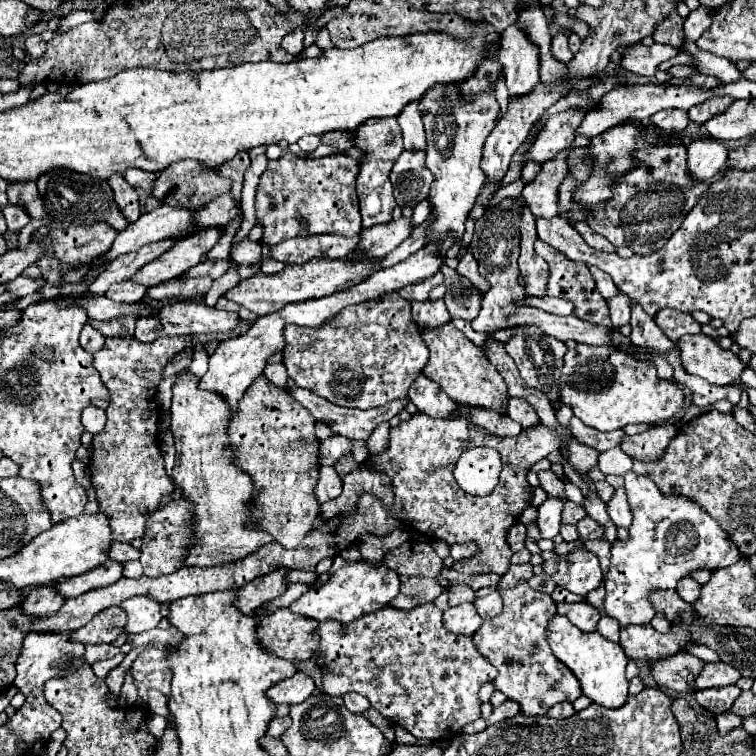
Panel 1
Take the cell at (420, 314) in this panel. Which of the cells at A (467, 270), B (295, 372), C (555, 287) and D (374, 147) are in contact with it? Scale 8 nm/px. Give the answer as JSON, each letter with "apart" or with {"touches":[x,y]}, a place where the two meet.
{"A":"apart","B":{"touches":[411,316]},"C":"apart","D":"apart"}

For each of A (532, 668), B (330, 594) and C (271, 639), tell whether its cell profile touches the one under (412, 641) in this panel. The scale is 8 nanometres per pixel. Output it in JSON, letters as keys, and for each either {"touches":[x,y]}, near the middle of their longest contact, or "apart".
{"A":{"touches":[486,657]},"B":{"touches":[356,618]},"C":{"touches":[317,638]}}

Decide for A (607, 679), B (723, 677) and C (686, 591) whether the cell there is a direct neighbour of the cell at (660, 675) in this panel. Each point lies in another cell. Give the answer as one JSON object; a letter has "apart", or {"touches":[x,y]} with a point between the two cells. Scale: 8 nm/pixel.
{"A":"apart","B":{"touches":[697,675]},"C":"apart"}

